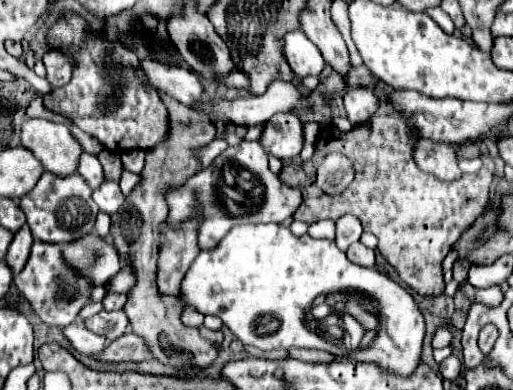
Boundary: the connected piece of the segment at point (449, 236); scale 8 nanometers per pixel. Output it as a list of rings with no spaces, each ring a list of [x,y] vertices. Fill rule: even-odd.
[[[372,116],[371,121],[369,124],[354,126],[354,130],[346,134],[338,132],[338,128],[334,126],[324,128],[318,136],[316,154],[310,162],[304,162],[304,166],[282,166],[280,180],[296,184],[304,196],[304,202],[294,212],[294,220],[312,224],[322,218],[336,220],[344,214],[354,214],[356,218],[360,218],[360,222],[362,218],[368,218],[370,222],[372,214],[374,224],[370,226],[370,232],[378,238],[380,254],[396,270],[400,280],[422,296],[442,294],[442,260],[450,252],[452,244],[460,238],[460,234],[486,210],[492,172],[482,170],[480,178],[476,174],[464,174],[460,180],[446,184],[436,176],[422,172],[414,164],[412,148],[416,138],[410,136],[410,130],[402,116]],[[328,152],[346,154],[356,168],[354,182],[338,196],[322,192],[314,182],[316,164],[320,164],[320,160]]]

